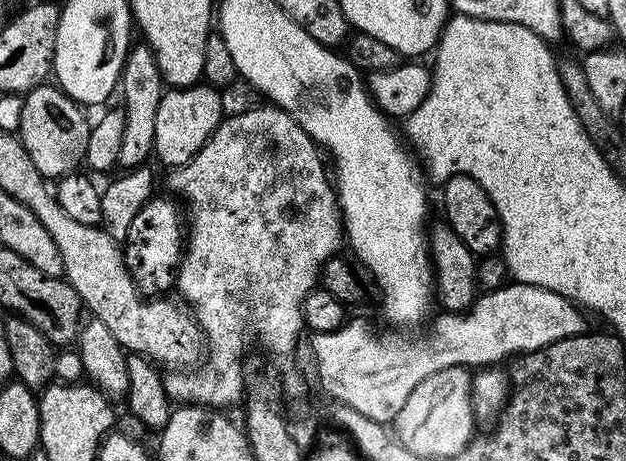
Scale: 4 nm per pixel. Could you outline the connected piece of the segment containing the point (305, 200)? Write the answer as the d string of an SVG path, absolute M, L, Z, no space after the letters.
M264 105L257 106L254 110L245 110L242 114L233 114L230 118L229 115L222 117L215 132L207 140L207 144L203 144L203 148L199 148L197 155L185 166L174 166L168 171L169 186L174 190L172 193L174 195L181 194L180 201L187 211L187 245L183 251L181 265L177 267L175 290L176 293L179 292L186 298L181 297L187 303L188 308L195 312L196 322L204 330L204 341L207 343L207 357L203 364L198 365L192 372L174 369L164 375L167 396L177 404L192 404L210 408L226 408L225 406L233 406L236 402L238 405L247 390L247 381L245 382L244 376L241 375L241 361L245 358L245 349L249 346L250 338L262 338L266 348L281 358L287 357L296 348L297 341L301 338L301 330L306 329L305 318L301 315L301 306L305 303L306 296L312 290L318 289L321 269L324 268L325 262L338 257L340 250L337 249L346 241L341 204L330 175L329 178L325 175L327 162L322 151L313 141L313 137L307 132L303 132L303 128L288 112L281 109L280 106Z

